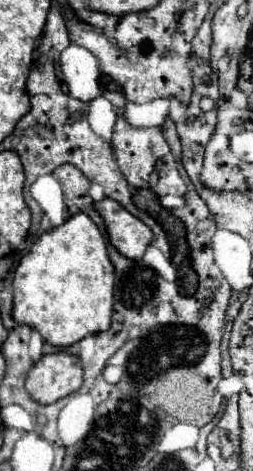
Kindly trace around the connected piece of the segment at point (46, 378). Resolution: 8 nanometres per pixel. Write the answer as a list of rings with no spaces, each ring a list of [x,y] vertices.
[[[52,352],[44,354],[26,378],[26,390],[38,404],[52,404],[82,386],[84,366],[76,354]]]

